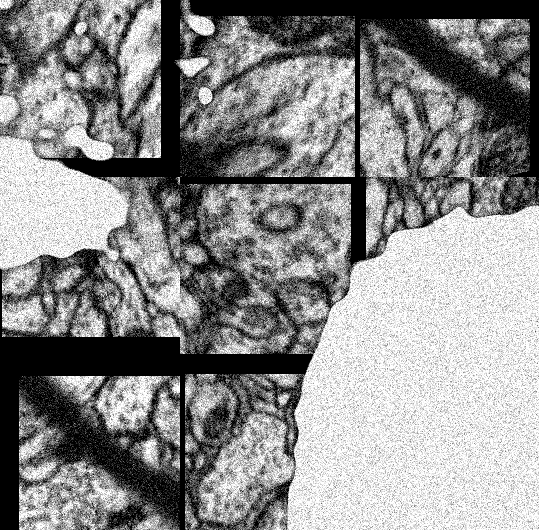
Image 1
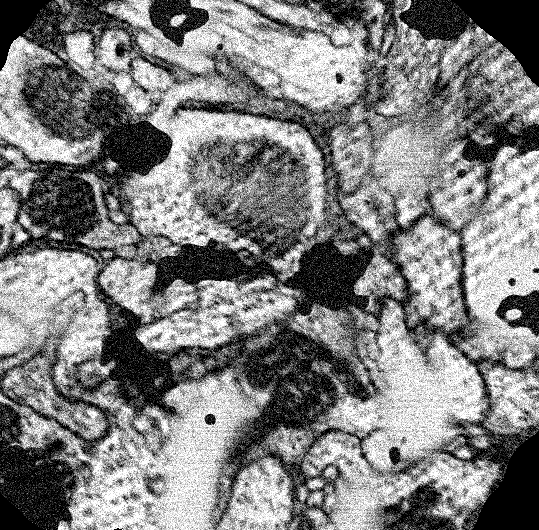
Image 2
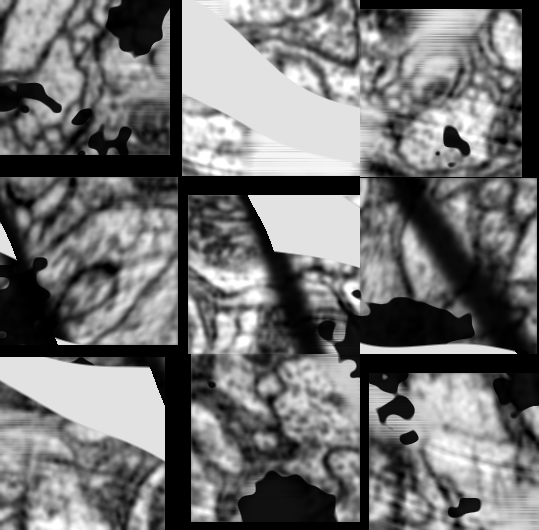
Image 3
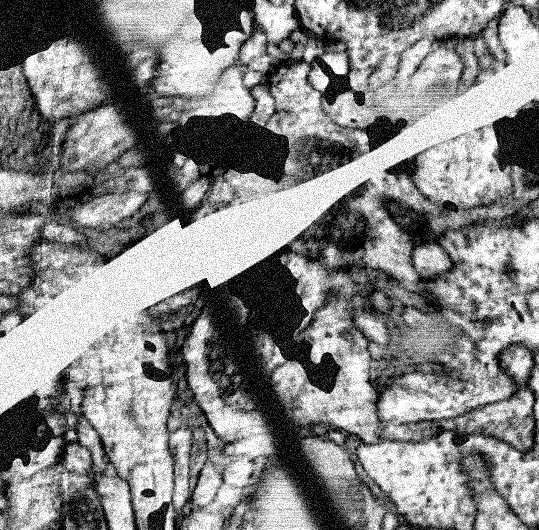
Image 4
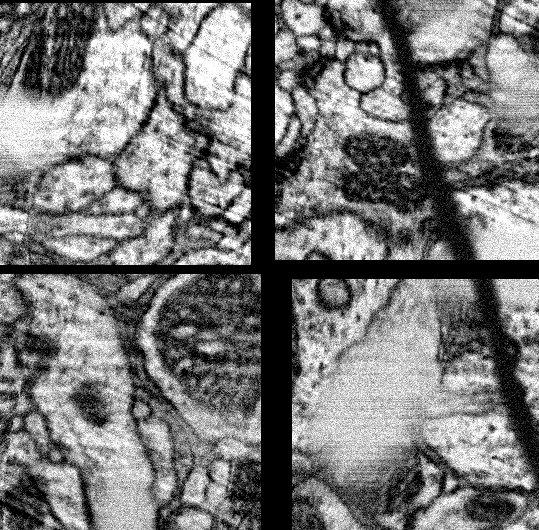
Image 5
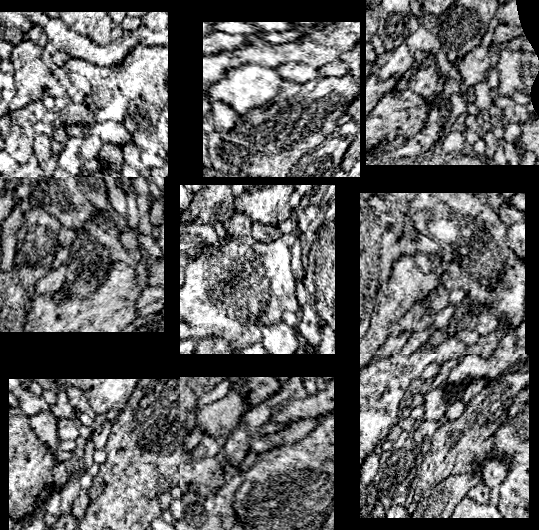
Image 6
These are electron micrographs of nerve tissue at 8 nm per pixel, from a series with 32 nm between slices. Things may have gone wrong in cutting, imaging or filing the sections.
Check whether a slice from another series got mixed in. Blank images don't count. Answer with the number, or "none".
6

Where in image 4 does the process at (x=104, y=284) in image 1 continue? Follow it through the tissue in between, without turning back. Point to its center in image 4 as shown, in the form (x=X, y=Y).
(x=76, y=457)

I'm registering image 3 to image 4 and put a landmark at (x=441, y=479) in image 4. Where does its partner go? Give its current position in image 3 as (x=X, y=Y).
(x=233, y=151)

